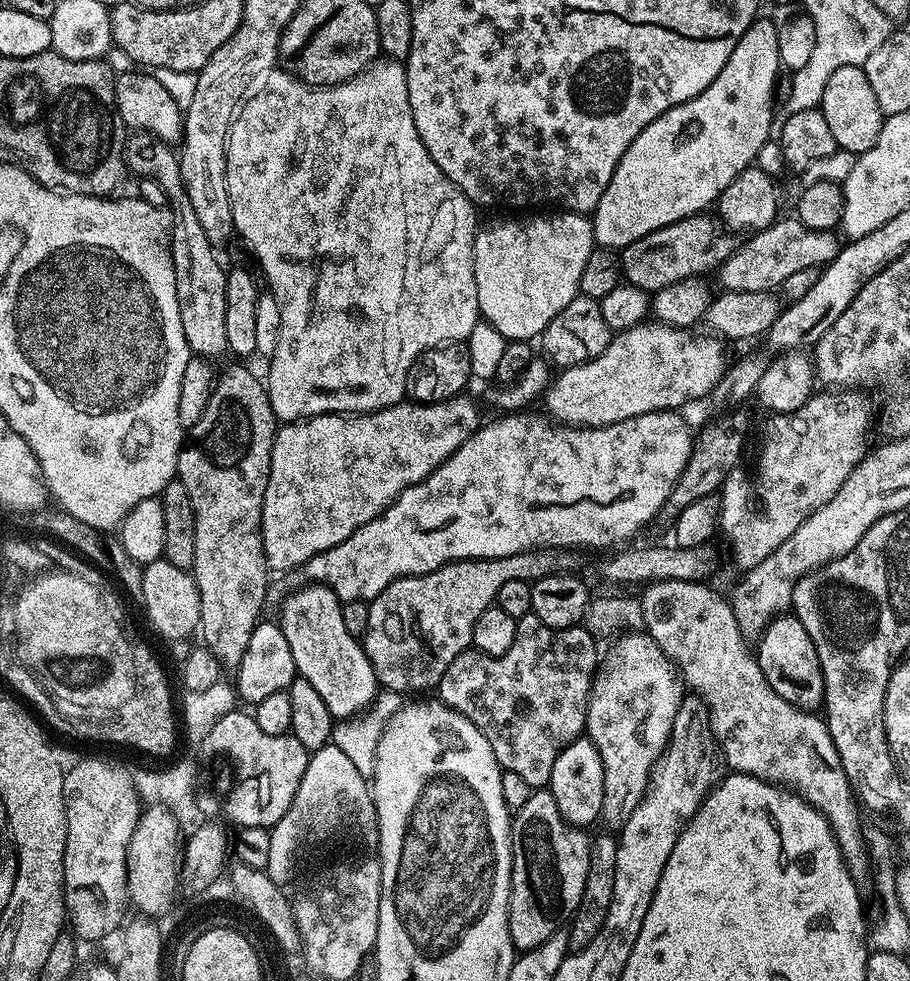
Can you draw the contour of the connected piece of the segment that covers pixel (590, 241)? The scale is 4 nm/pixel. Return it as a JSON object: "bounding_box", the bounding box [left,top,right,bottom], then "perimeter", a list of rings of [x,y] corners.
{"bounding_box":[474,210,596,342],"perimeter":[[[563,210],[555,213],[557,216],[532,216],[529,220],[504,220],[501,224],[492,224],[489,228],[481,227],[476,233],[476,241],[474,242],[474,282],[478,286],[478,306],[480,307],[481,317],[490,326],[494,326],[494,330],[498,330],[498,334],[502,334],[505,341],[522,340],[525,342],[535,341],[548,328],[548,324],[558,314],[562,314],[562,310],[566,310],[566,306],[570,306],[570,302],[580,292],[580,279],[582,278],[582,270],[586,266],[586,262],[590,258],[590,254],[594,251],[596,244],[596,236],[592,232],[592,221],[587,215],[578,212],[565,212]]]}

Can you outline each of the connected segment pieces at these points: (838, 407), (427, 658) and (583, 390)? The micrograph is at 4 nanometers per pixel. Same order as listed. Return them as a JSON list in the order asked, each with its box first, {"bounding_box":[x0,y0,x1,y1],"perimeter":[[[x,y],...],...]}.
[{"bounding_box":[719,390,871,570],"perimeter":[[[856,390],[820,391],[809,396],[798,411],[773,419],[776,421],[760,452],[760,477],[753,484],[741,474],[733,474],[724,482],[719,527],[732,543],[732,556],[740,570],[770,558],[814,510],[826,506],[842,490],[842,482],[870,451],[871,402]]]},{"bounding_box":[362,548,577,694],"perimeter":[[[531,548],[502,558],[453,560],[425,576],[403,576],[400,580],[390,582],[386,590],[382,590],[382,594],[375,596],[368,604],[369,624],[362,637],[362,647],[376,675],[377,685],[381,689],[401,694],[424,692],[427,688],[435,689],[442,674],[446,674],[446,666],[450,666],[450,662],[454,662],[458,654],[472,648],[474,622],[478,622],[478,614],[495,605],[498,589],[505,582],[541,580],[543,576],[559,573],[563,564],[574,563],[576,556],[577,553],[572,550]]]},{"bounding_box":[546,322,726,428],"perimeter":[[[645,322],[635,324],[633,328],[627,328],[625,332],[615,333],[606,346],[606,350],[598,354],[598,358],[563,369],[553,379],[546,393],[549,408],[547,411],[565,426],[601,428],[647,412],[680,410],[683,409],[683,404],[688,404],[691,400],[700,400],[703,396],[705,399],[714,390],[714,386],[724,373],[726,344],[723,339],[715,335],[703,336],[702,333],[696,331],[700,330],[675,328],[670,324],[659,322]]]}]

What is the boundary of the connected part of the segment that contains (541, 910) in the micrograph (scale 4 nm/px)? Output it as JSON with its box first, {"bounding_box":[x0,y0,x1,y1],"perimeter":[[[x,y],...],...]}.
{"bounding_box":[508,790,592,950],"perimeter":[[[536,790],[532,797],[511,817],[512,825],[512,889],[508,903],[508,929],[512,947],[527,950],[542,946],[550,934],[561,931],[576,912],[586,886],[586,870],[590,870],[592,840],[589,833],[575,824],[567,824],[554,802],[551,791]]]}

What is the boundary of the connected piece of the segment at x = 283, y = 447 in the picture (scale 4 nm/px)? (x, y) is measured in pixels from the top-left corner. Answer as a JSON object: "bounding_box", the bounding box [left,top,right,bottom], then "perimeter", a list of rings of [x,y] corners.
{"bounding_box":[260,394,482,573],"perimeter":[[[461,394],[449,400],[438,402],[437,404],[401,402],[399,404],[392,404],[389,408],[380,408],[376,412],[310,416],[306,420],[281,423],[276,429],[274,446],[270,454],[270,474],[266,482],[266,494],[264,495],[264,505],[262,506],[262,522],[260,523],[264,557],[266,558],[269,569],[273,573],[288,572],[291,568],[299,569],[310,558],[318,555],[319,552],[325,552],[334,546],[338,546],[346,538],[350,538],[350,534],[354,534],[354,530],[358,530],[361,524],[384,515],[384,510],[389,508],[410,486],[421,484],[435,468],[445,464],[460,449],[462,442],[466,442],[466,438],[473,436],[482,423],[482,417],[480,417],[479,410],[476,409],[475,402],[467,400],[466,397],[467,395]]]}

